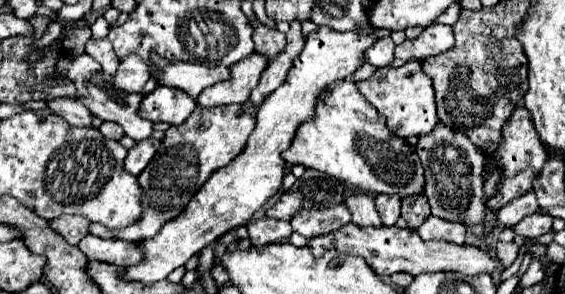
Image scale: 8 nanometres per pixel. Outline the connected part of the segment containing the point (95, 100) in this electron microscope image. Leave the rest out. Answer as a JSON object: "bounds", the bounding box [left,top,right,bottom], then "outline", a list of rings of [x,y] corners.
{"bounds":[57,53,153,141],"outline":[[[87,53],[79,55],[79,57],[61,57],[57,63],[57,73],[71,79],[77,87],[77,97],[79,101],[97,117],[101,117],[103,121],[113,121],[119,123],[125,131],[125,135],[129,135],[135,141],[143,141],[149,139],[153,135],[153,123],[149,119],[139,117],[139,103],[143,97],[139,95],[121,95],[119,97],[119,89],[113,85],[113,79],[103,73],[101,65]]]}

